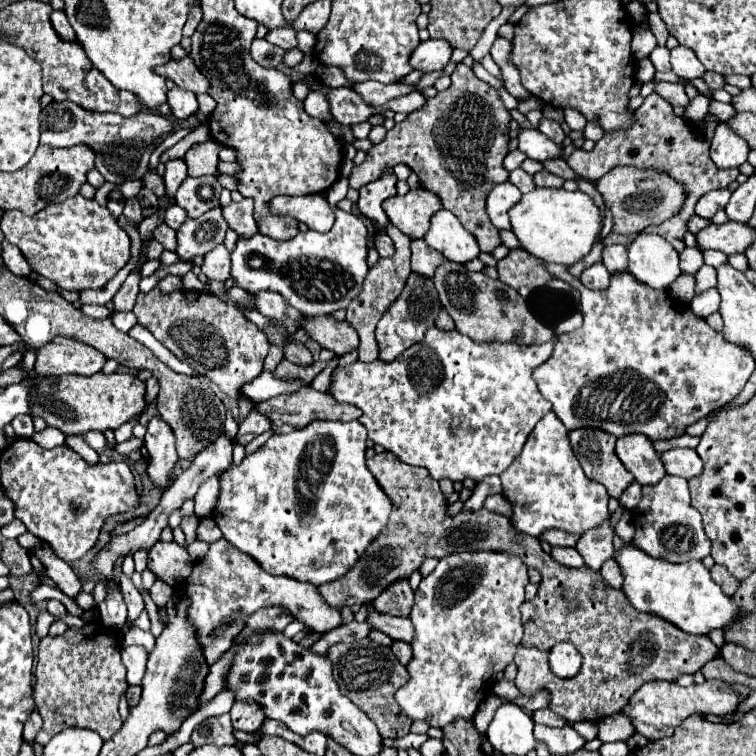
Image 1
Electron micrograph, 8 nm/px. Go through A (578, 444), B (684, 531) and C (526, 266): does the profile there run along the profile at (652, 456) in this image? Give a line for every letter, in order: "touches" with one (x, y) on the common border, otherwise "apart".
A: touches (622, 462)
B: touches (655, 483)
C: apart

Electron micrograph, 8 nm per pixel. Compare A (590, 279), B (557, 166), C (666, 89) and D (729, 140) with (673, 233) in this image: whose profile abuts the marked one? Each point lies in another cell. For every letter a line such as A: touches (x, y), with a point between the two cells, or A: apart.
A: apart
B: touches (571, 168)
C: touches (664, 98)
D: touches (715, 163)

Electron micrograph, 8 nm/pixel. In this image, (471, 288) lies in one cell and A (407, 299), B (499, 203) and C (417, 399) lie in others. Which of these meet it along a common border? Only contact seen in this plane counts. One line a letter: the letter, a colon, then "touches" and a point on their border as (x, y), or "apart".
A: touches (438, 293)
B: apart
C: touches (502, 342)

